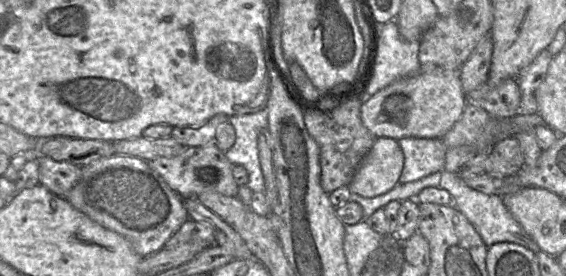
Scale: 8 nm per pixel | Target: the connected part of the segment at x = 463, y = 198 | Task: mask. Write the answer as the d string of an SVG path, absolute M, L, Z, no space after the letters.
M442 171L439 187L446 189L452 196L454 206L465 215L480 234L484 243L492 246L494 243L511 242L524 246L534 253L540 251L534 239L523 229L503 202L503 197L496 194L486 194L467 186L460 174Z

